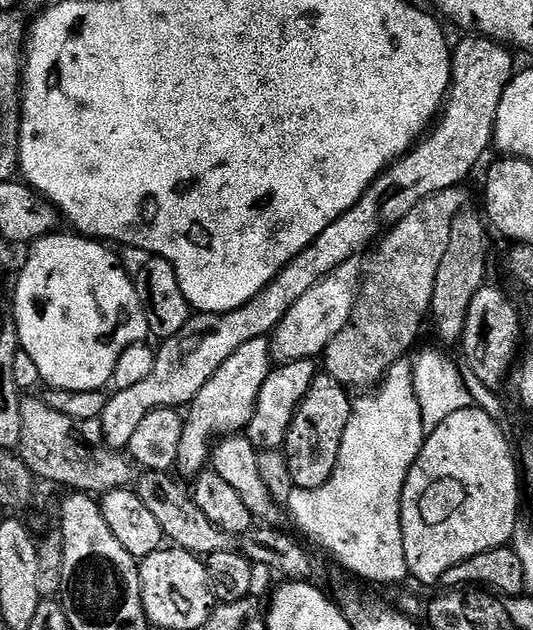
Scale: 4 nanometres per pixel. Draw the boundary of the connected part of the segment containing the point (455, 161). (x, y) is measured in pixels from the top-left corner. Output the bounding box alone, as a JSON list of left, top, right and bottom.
[99,33,517,449]

